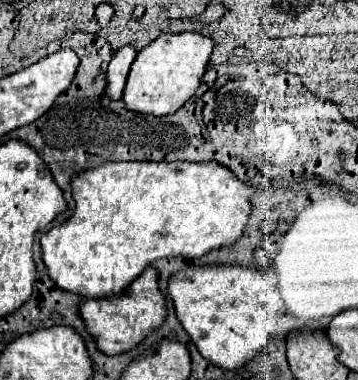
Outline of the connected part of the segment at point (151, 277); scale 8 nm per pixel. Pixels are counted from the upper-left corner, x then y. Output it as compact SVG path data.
M147 267L147 271L143 271L143 275L139 275L139 279L135 279L121 297L87 299L79 311L103 353L107 351L107 355L119 355L131 351L167 319L167 299L159 289L159 271L155 267Z

